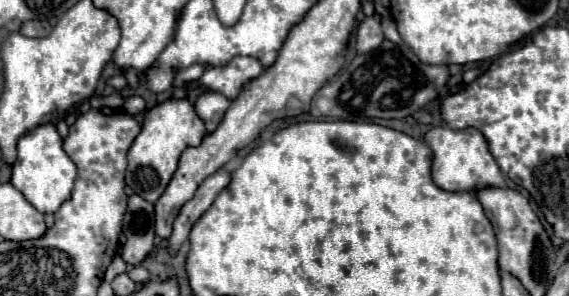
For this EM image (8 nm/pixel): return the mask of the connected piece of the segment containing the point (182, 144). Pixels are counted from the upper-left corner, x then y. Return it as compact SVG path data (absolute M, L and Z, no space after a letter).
M169 98L153 106L145 114L141 134L133 140L127 152L129 166L125 174L125 184L147 202L157 202L159 196L165 192L173 172L177 170L181 152L187 146L197 146L203 140L203 136L205 136L203 120L195 114L195 108L187 98L181 98L181 100Z

